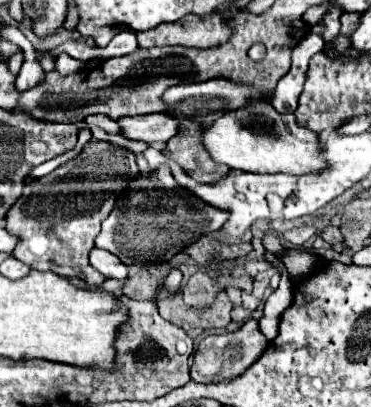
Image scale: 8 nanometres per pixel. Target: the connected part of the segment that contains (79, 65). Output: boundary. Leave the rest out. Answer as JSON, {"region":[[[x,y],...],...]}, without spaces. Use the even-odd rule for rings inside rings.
{"region":[[[60,54],[60,56],[58,56],[58,72],[70,74],[70,72],[76,72],[76,70],[82,70],[82,68],[84,68],[84,62],[74,60],[74,58],[70,58],[68,54]]]}

